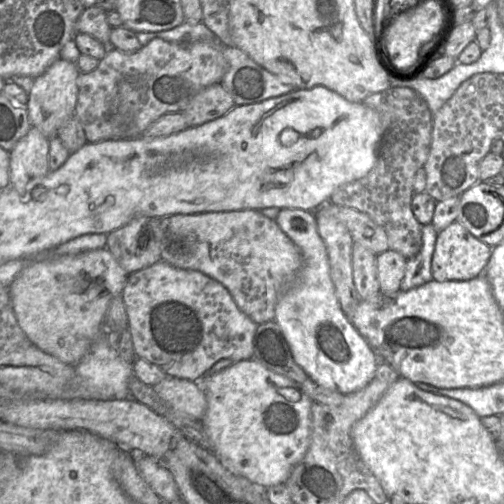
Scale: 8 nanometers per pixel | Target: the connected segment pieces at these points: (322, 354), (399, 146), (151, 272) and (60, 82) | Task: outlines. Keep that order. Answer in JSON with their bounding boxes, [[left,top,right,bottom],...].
[[274,208,379,395],[329,87,432,259],[121,261,258,382],[27,57,80,139]]

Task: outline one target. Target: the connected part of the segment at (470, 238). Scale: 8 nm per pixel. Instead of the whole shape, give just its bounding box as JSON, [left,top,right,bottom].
[431,221,492,281]

